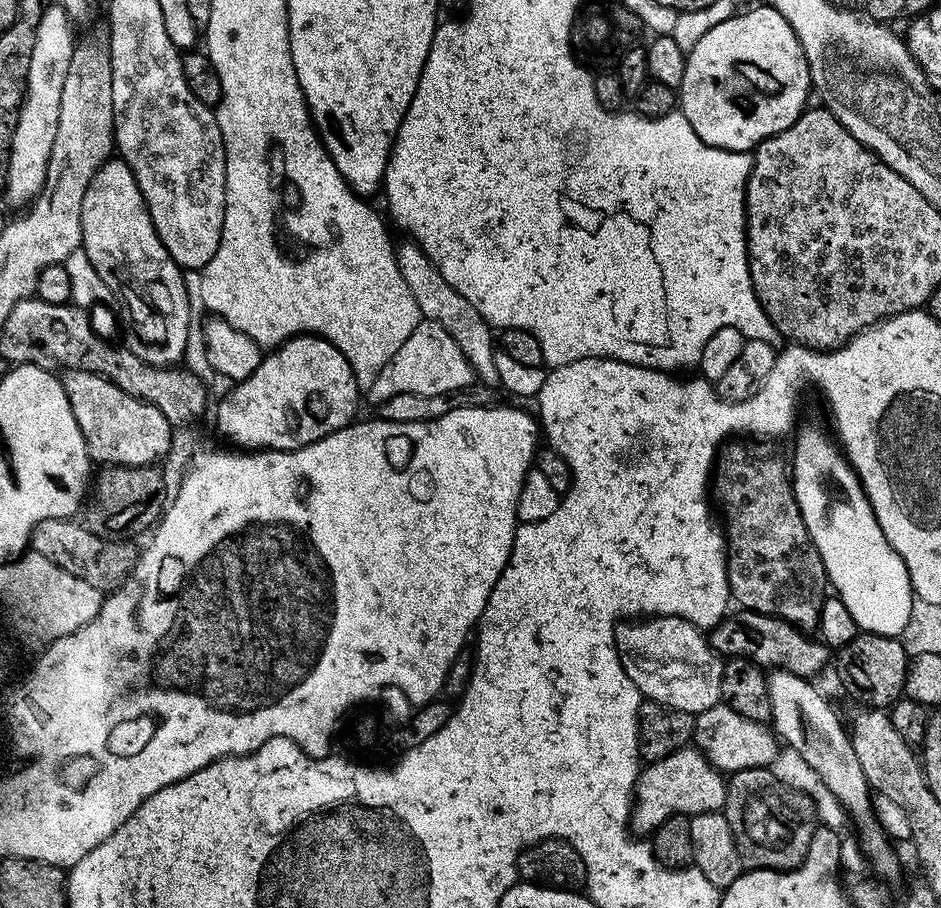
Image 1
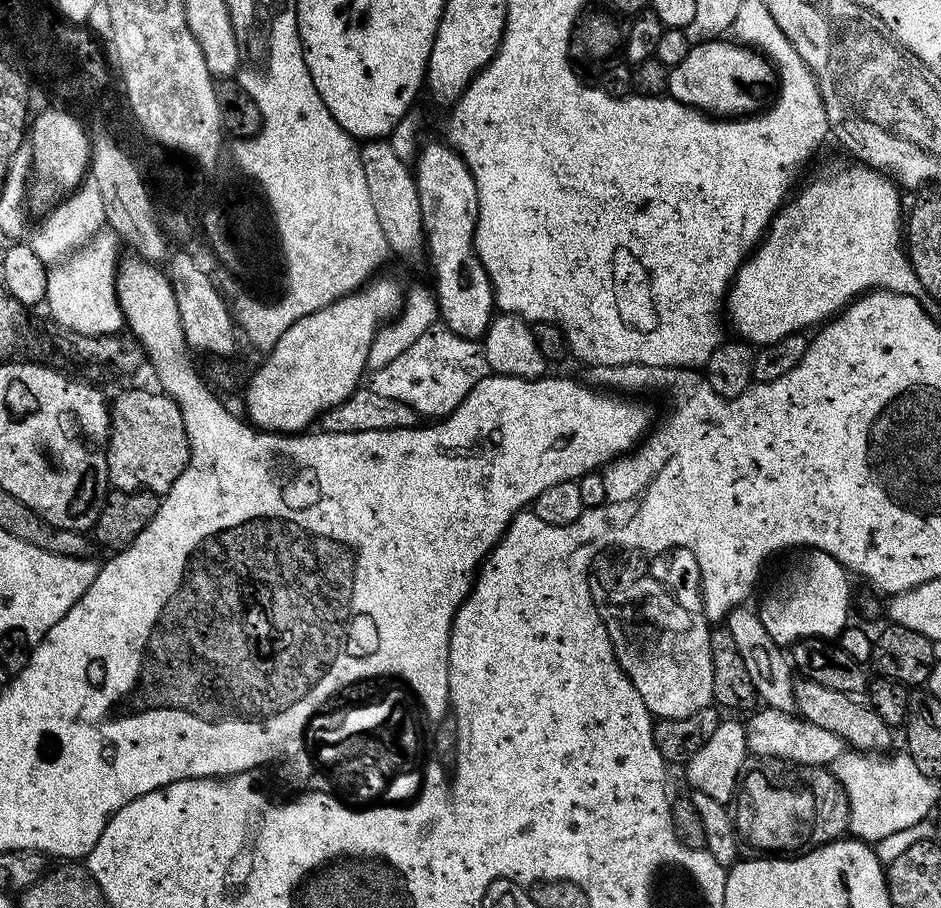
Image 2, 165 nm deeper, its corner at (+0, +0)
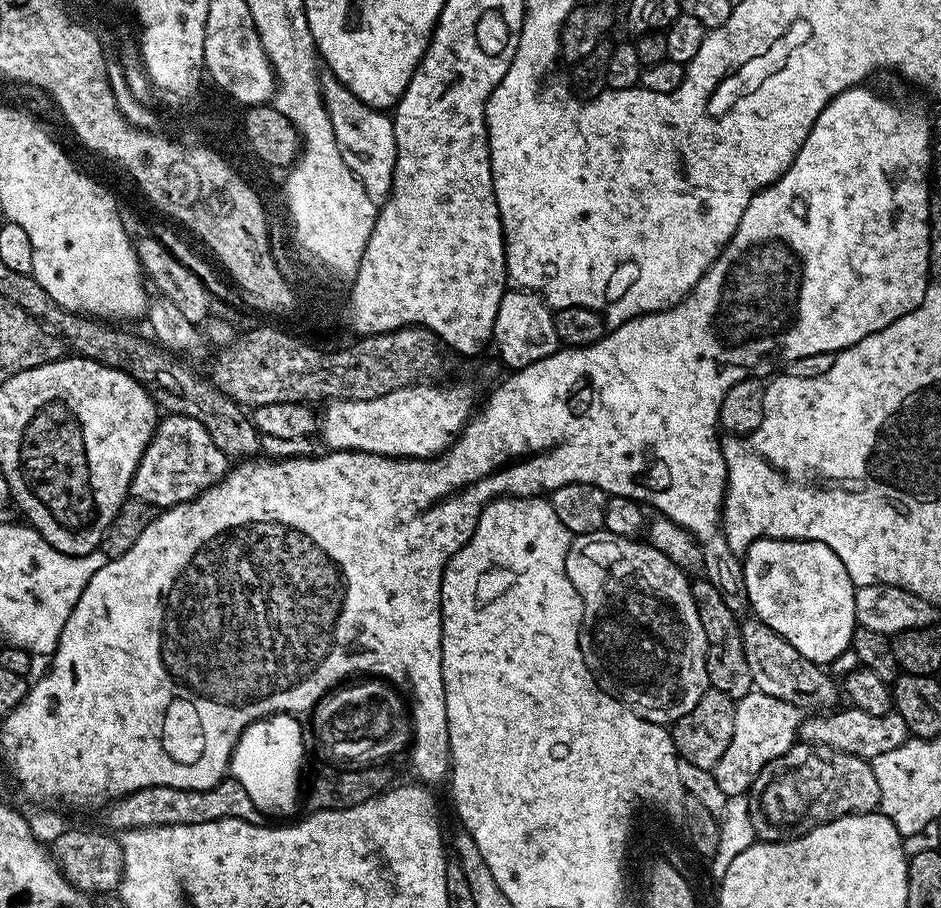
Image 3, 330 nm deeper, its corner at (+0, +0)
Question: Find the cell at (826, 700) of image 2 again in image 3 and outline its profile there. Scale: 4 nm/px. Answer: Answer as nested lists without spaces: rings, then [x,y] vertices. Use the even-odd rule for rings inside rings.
[[[741,619],[740,634],[755,691],[770,694],[770,698],[782,698],[782,702],[790,702],[801,710],[828,710],[835,705],[832,703],[836,700],[836,692],[838,696],[838,684],[827,667],[810,662],[810,658],[802,658],[802,654],[798,654],[798,650],[794,650],[786,638],[770,630],[770,626],[761,620]]]

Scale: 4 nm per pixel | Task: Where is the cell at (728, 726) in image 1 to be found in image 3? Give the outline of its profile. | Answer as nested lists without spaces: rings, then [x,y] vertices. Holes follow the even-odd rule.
[[[844,706],[841,712],[836,711],[810,714],[801,719],[799,739],[820,750],[829,748],[829,753],[832,754],[845,752],[870,762],[878,754],[886,754],[886,750],[898,750],[898,746],[902,746],[910,738],[906,722],[895,710],[887,712],[884,716],[866,714],[866,710],[858,710],[851,706]]]

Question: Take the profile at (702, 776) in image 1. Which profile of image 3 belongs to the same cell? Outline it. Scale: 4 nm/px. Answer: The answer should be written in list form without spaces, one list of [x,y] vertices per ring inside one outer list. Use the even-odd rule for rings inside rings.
[[[755,690],[735,701],[735,706],[734,734],[730,734],[726,754],[722,754],[722,758],[718,758],[718,766],[711,769],[718,788],[726,797],[745,795],[749,791],[747,788],[757,783],[771,760],[777,760],[792,751],[798,740],[802,719],[801,709],[795,708],[790,702],[782,702],[782,698],[770,698],[770,694]]]

